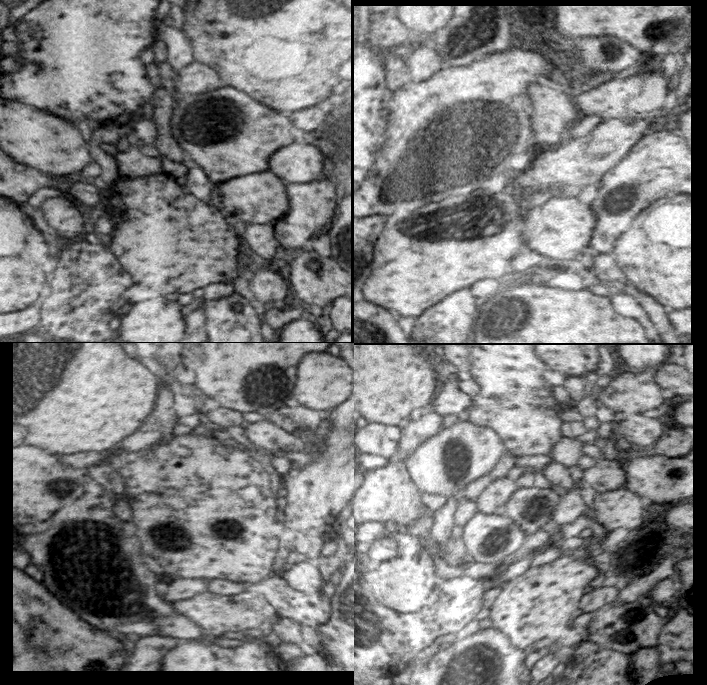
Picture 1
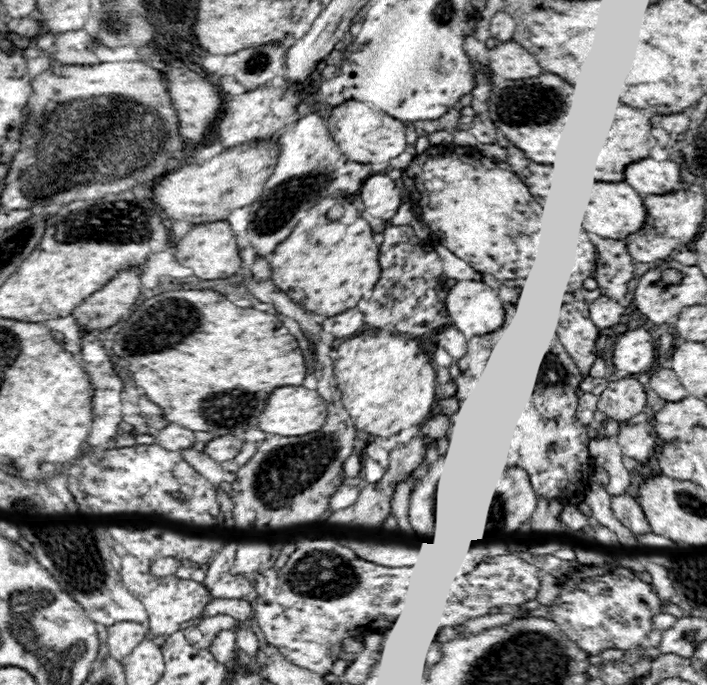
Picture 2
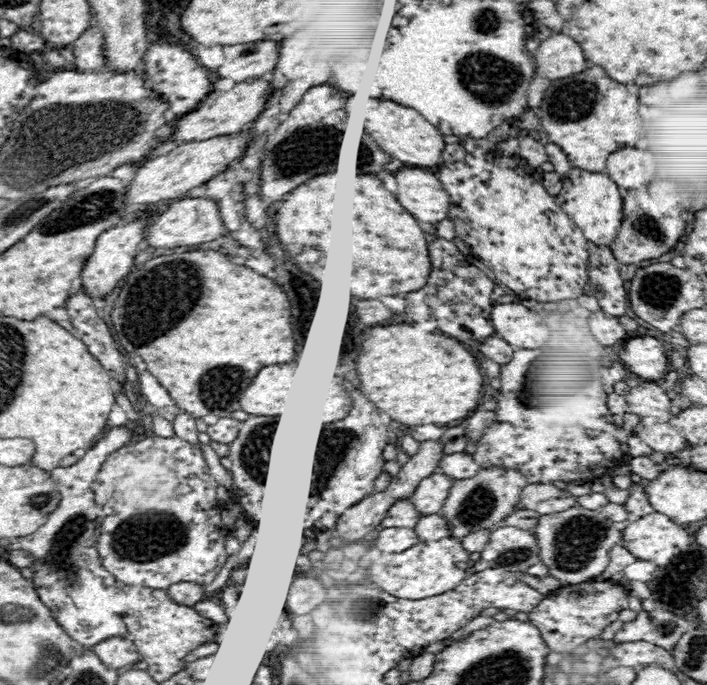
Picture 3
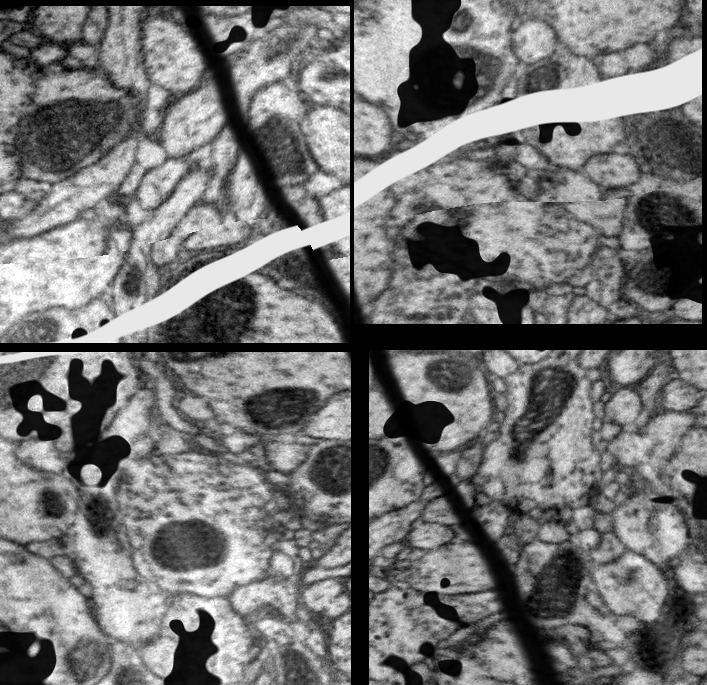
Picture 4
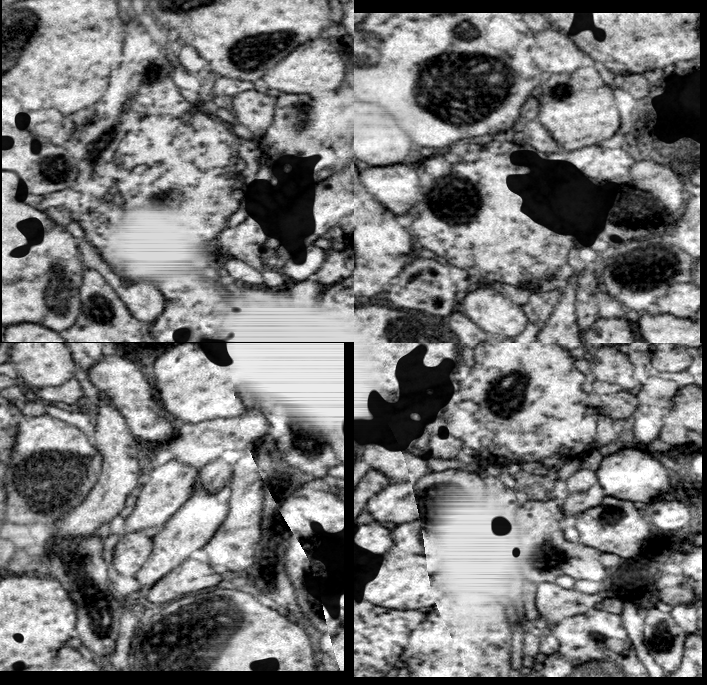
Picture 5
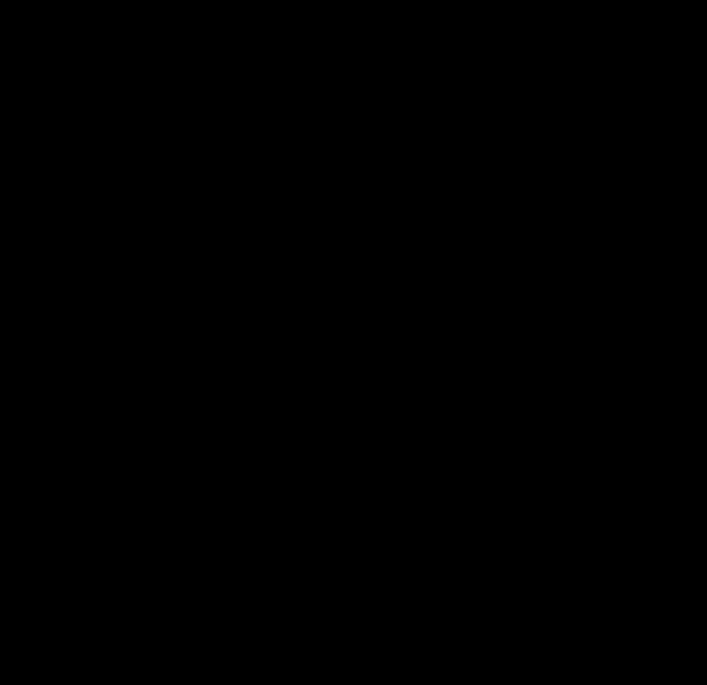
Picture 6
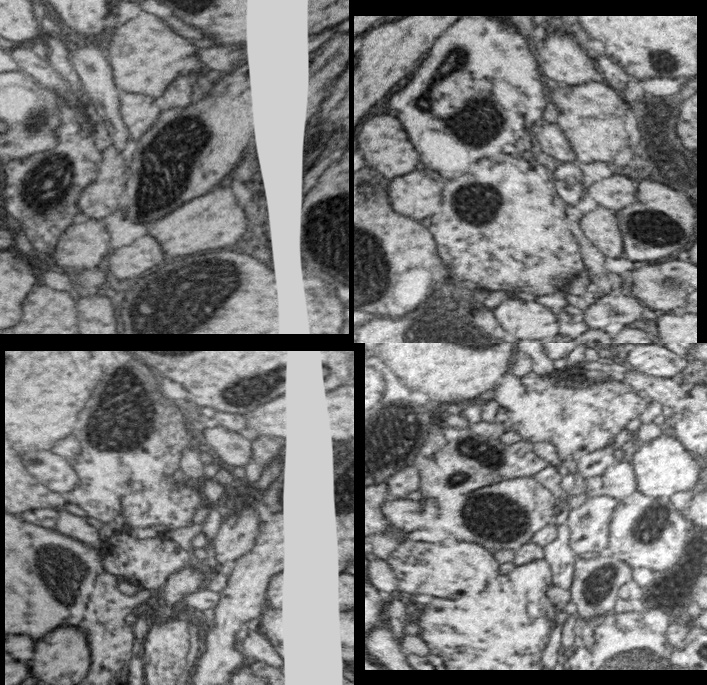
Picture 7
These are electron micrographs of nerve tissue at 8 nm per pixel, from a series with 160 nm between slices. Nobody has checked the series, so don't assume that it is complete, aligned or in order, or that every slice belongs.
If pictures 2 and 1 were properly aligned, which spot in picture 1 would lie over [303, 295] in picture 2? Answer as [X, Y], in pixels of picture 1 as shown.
[653, 278]

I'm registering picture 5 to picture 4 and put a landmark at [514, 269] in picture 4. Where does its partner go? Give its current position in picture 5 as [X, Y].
[505, 268]

